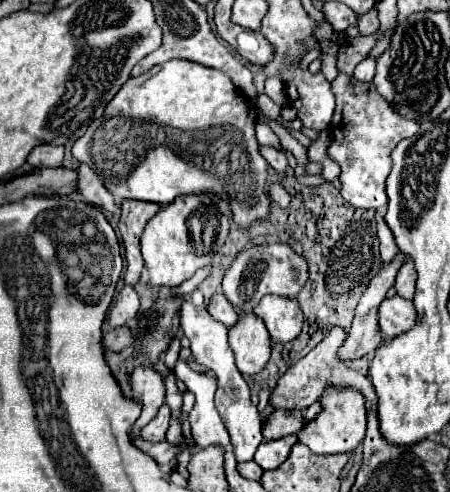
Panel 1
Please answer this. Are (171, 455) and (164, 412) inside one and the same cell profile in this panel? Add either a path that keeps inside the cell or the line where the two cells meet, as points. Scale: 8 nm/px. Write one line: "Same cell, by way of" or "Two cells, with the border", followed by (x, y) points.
Two cells, with the border (139, 434), (143, 439), (145, 439), (145, 441), (148, 442), (159, 442), (165, 440)

